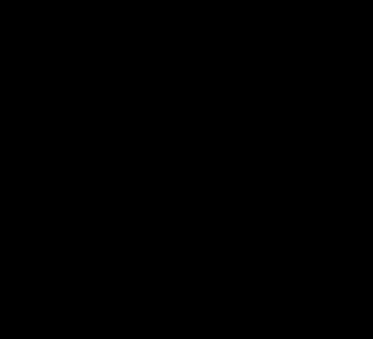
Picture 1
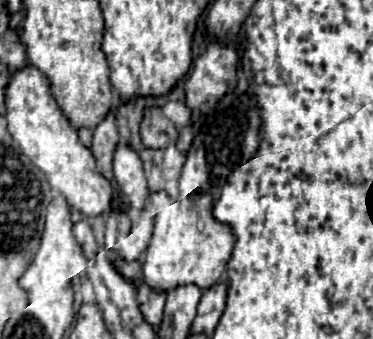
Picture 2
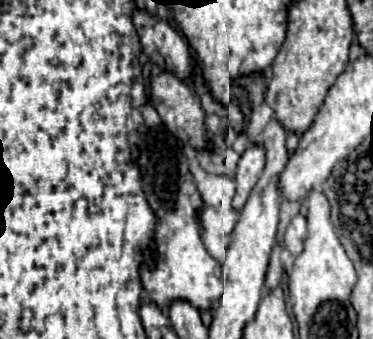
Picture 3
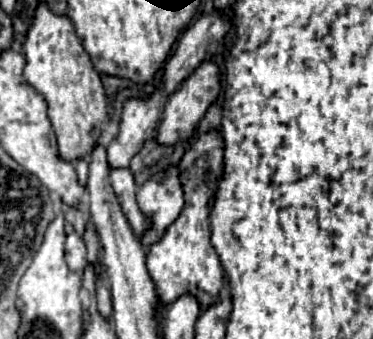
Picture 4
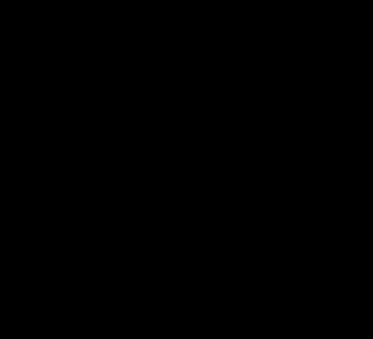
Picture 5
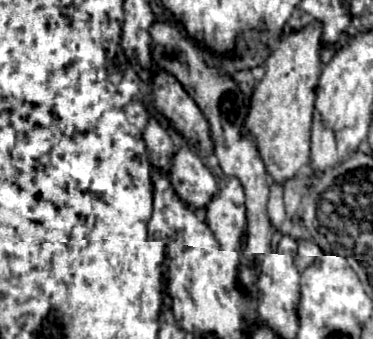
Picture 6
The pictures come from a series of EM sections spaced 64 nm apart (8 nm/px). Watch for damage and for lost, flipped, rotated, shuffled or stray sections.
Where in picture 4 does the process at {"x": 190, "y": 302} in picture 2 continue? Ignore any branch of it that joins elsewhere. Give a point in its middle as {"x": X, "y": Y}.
{"x": 177, "y": 324}

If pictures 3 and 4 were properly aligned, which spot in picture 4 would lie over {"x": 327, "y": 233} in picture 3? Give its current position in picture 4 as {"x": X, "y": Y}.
{"x": 44, "y": 247}

